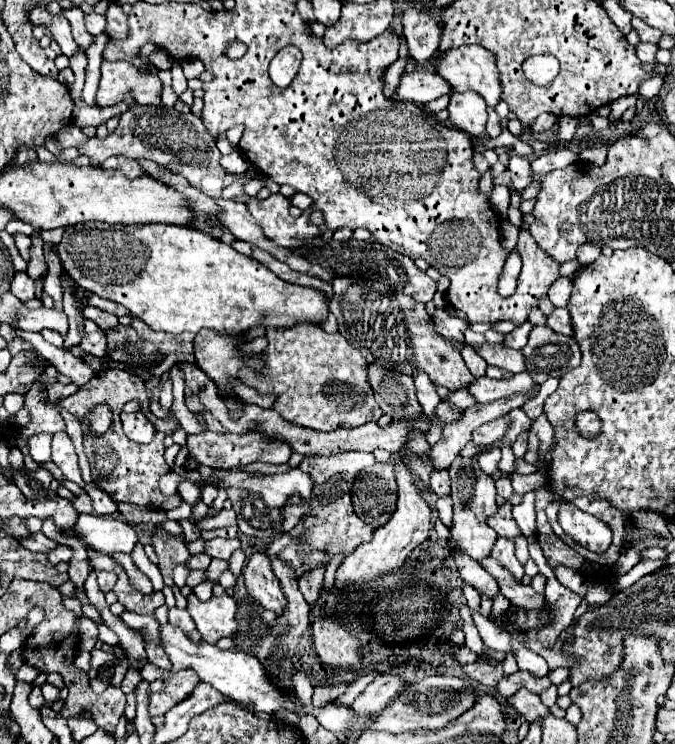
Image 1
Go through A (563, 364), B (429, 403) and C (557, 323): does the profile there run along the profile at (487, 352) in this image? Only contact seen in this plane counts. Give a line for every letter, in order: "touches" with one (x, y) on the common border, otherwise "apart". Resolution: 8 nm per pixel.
A: touches (523, 360)
B: apart
C: apart

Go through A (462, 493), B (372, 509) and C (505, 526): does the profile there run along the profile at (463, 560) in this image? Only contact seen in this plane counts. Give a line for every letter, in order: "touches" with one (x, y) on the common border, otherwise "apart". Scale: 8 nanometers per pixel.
A: touches (467, 554)
B: apart
C: apart

